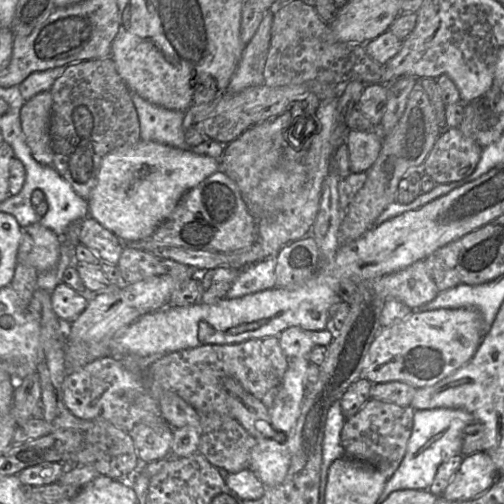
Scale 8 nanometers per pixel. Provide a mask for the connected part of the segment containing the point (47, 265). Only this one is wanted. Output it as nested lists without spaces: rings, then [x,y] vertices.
[[[39,222],[21,227],[17,263],[33,266],[38,273],[54,268],[59,260],[61,240]]]

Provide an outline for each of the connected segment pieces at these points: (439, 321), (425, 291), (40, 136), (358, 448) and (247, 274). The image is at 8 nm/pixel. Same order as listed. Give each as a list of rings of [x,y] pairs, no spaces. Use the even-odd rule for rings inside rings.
[[[474,309],[412,311],[403,320],[381,327],[365,357],[361,377],[371,384],[399,381],[415,389],[431,386],[467,363],[483,337],[483,318]]]
[[[425,260],[375,279],[374,289],[380,298],[399,300],[412,310],[433,301],[440,293],[427,271]]]
[[[44,91],[25,101],[20,110],[21,128],[31,155],[38,163],[47,166],[53,164],[49,136],[51,107],[51,94]]]
[[[370,398],[362,408],[344,422],[340,441],[344,456],[369,464],[386,478],[398,468],[411,434],[414,409]]]
[[[267,258],[243,268],[225,297],[234,299],[275,286],[276,258]]]

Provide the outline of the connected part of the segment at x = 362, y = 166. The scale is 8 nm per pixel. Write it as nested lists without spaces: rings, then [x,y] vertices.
[[[376,129],[348,130],[345,144],[348,149],[350,172],[357,174],[369,170],[375,163],[381,149],[382,138]]]

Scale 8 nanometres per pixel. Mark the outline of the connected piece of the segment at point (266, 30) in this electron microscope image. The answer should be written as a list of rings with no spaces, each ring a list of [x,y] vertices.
[[[272,12],[265,13],[254,36],[243,50],[227,93],[238,93],[248,87],[263,84],[263,68],[270,43],[272,19]]]

